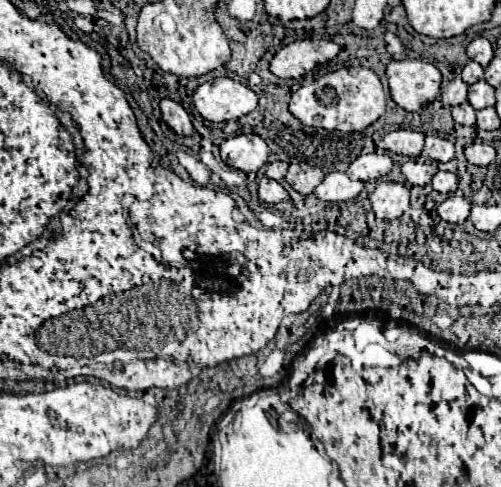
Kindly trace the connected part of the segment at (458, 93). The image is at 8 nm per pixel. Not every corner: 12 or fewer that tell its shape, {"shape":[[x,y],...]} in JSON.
{"shape":[[461,77],[451,79],[441,91],[443,103],[467,101],[467,85]]}

